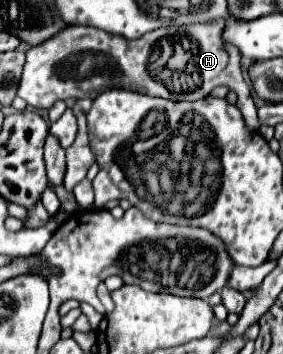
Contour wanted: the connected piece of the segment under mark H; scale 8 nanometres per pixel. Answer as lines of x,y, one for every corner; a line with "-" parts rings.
224,19
206,21
206,23
190,23
190,25
168,25
156,31
144,33
138,39
120,39
120,35
104,35
104,31
92,31
92,27
64,27
52,39
46,39
40,45
34,45
26,51
26,65
22,73
22,81
18,87
18,97
22,97
32,109
50,109
56,101
68,99
96,99
100,93
110,89
128,89
152,97
164,97
172,101
198,101
218,85
226,85
238,93
238,107
244,115
248,127
258,129
256,105
250,95
250,87
244,83
240,69
240,51
236,45
222,39

